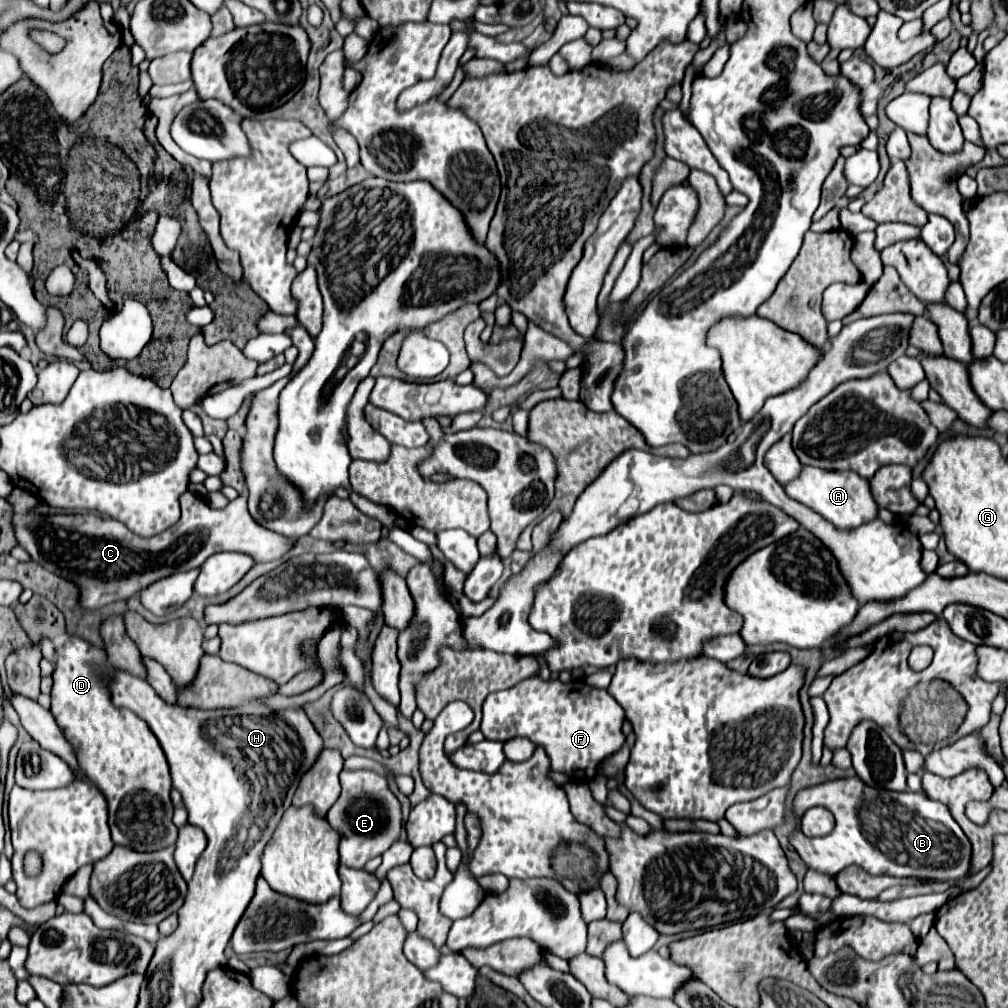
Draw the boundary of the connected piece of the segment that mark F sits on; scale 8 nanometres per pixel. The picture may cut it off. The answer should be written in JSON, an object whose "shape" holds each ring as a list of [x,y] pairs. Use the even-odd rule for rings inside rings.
{"shape":[[[538,676],[526,678],[520,684],[490,694],[482,706],[480,730],[488,740],[506,742],[516,736],[524,736],[534,744],[546,748],[552,760],[552,770],[564,772],[574,780],[590,782],[596,776],[600,762],[624,746],[626,736],[622,732],[624,710],[602,688],[592,688],[582,680],[576,682],[544,682]]]}

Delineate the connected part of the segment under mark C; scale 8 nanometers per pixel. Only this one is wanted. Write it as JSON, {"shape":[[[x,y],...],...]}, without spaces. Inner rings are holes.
{"shape":[[[14,488],[12,494],[8,496],[8,502],[12,504],[12,524],[18,544],[32,556],[34,562],[40,562],[46,570],[76,582],[80,586],[82,594],[80,598],[86,608],[102,608],[114,600],[126,600],[136,592],[144,590],[146,586],[150,586],[152,582],[170,576],[172,572],[186,572],[192,568],[200,568],[204,560],[216,552],[246,552],[252,554],[256,562],[270,562],[282,558],[296,544],[296,540],[284,538],[256,524],[254,518],[248,514],[246,496],[238,496],[236,500],[228,502],[226,508],[214,510],[200,496],[184,492],[180,496],[182,518],[172,528],[152,538],[140,538],[134,532],[130,532],[122,522],[112,518],[100,518],[96,514],[50,514],[50,516],[36,514],[32,512],[32,508],[40,506],[40,500],[24,488]]]}

